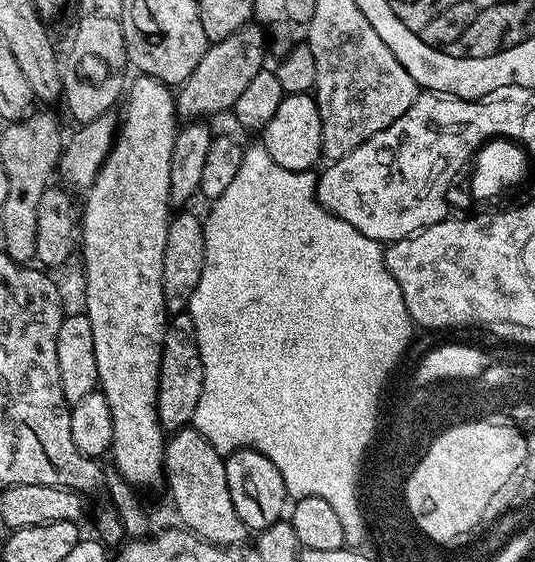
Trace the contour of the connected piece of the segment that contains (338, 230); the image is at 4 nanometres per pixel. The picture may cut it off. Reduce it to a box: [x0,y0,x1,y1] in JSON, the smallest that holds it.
[186,145,414,545]

